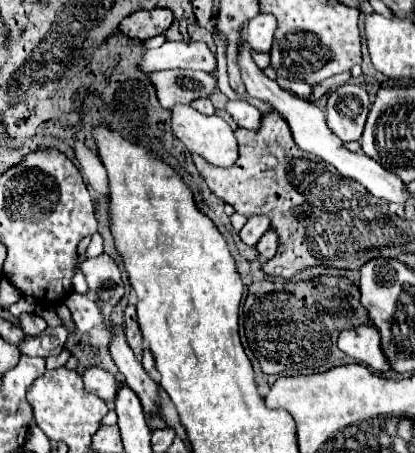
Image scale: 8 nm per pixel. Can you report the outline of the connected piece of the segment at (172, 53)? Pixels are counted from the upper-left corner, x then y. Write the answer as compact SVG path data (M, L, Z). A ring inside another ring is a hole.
M164 42L160 48L144 52L138 62L138 70L144 74L172 68L190 68L212 74L216 58L204 42Z

